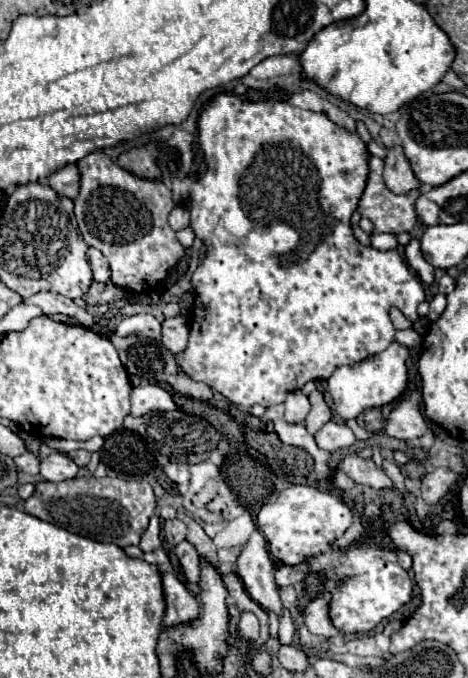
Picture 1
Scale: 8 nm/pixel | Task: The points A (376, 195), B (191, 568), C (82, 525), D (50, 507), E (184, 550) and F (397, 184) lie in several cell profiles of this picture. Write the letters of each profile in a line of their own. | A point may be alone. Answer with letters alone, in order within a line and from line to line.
A
B E
C D
F

